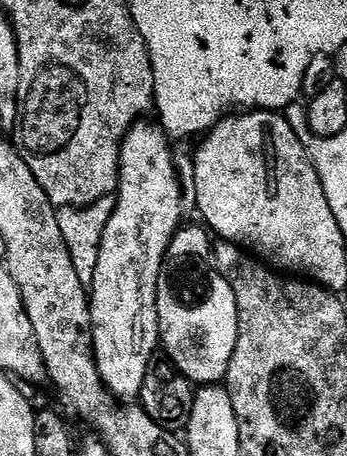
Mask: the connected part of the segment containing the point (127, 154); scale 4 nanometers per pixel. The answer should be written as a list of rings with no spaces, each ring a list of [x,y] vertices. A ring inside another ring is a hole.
[[[144,124],[133,125],[120,145],[120,184],[114,194],[116,206],[110,215],[110,223],[106,223],[106,231],[102,231],[98,267],[94,267],[94,283],[90,286],[92,354],[96,357],[104,386],[117,399],[139,398],[148,366],[157,356],[160,345],[160,320],[156,306],[158,279],[168,257],[168,248],[184,217],[186,189],[180,184],[180,174],[176,172],[176,157],[168,146],[170,138],[159,124]]]

